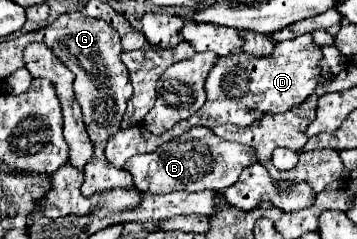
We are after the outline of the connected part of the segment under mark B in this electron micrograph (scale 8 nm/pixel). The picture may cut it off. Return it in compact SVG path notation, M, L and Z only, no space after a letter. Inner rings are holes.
M196 126L196 128L190 128L186 134L170 142L164 142L158 150L150 154L138 154L130 158L124 164L124 170L132 174L134 186L140 192L150 192L150 194L162 194L162 192L174 192L174 190L198 192L204 188L224 190L232 186L242 174L242 170L256 162L258 158L252 148L242 144L232 144L228 140L218 138L210 128ZM204 148L210 148L210 150L204 150Z

